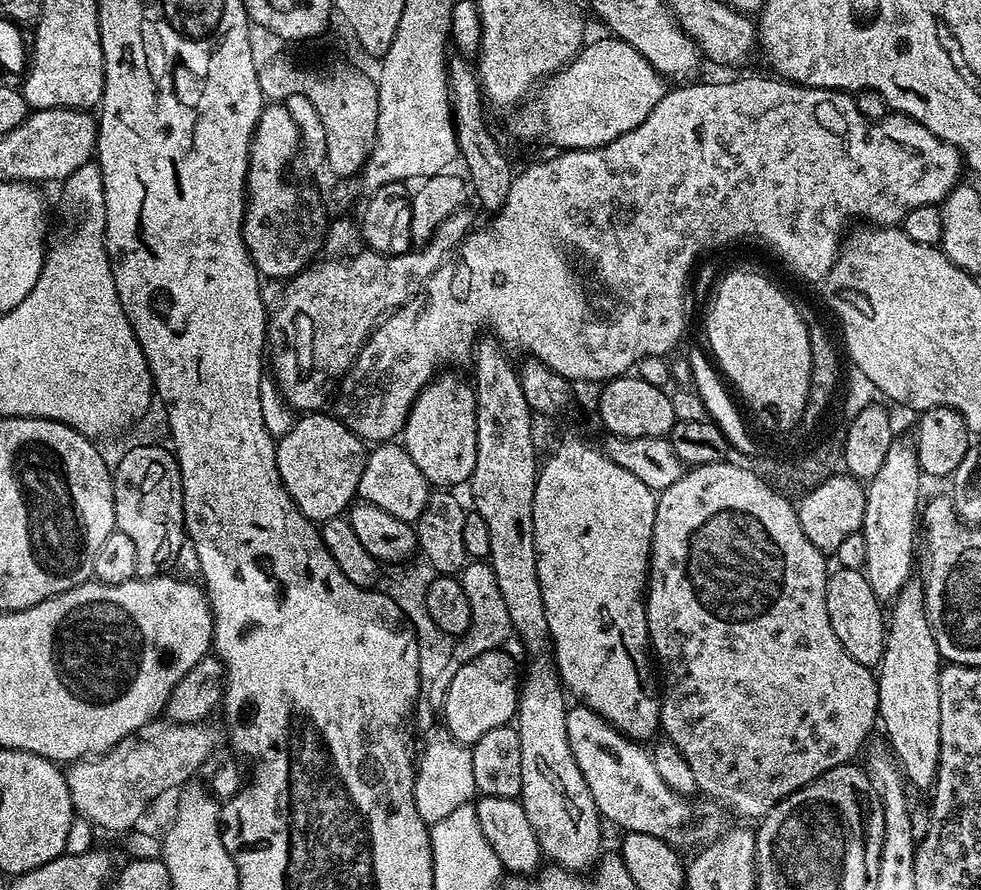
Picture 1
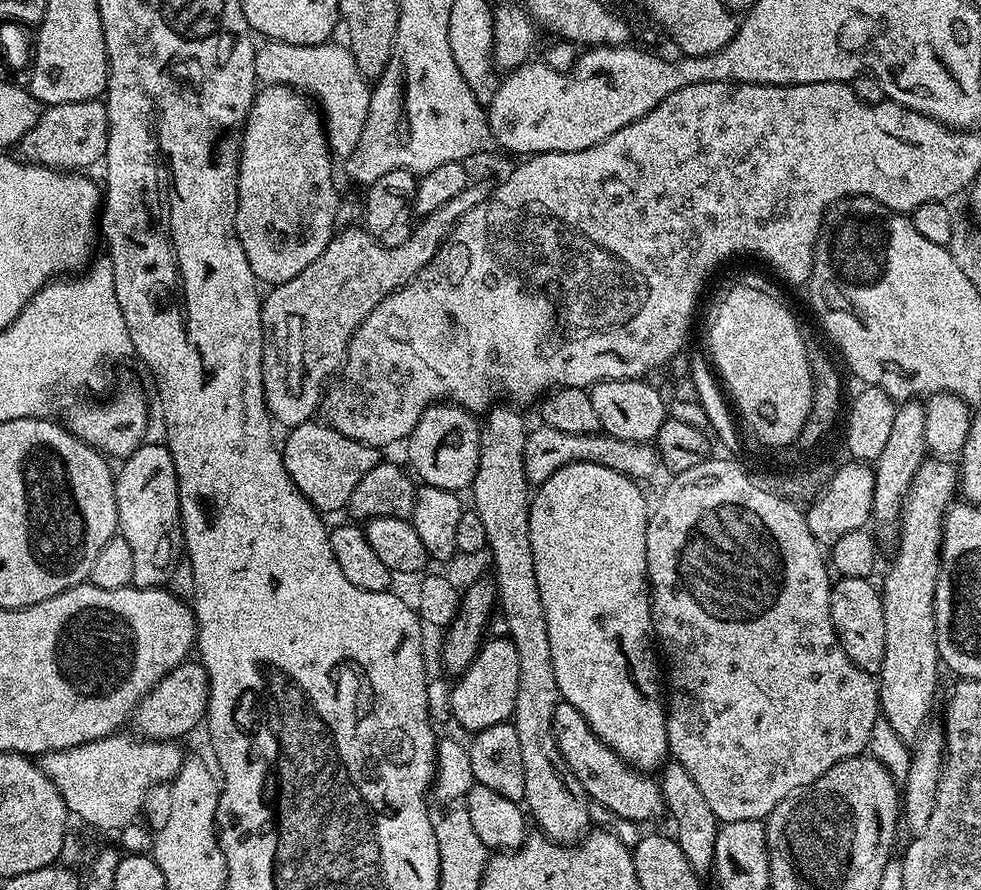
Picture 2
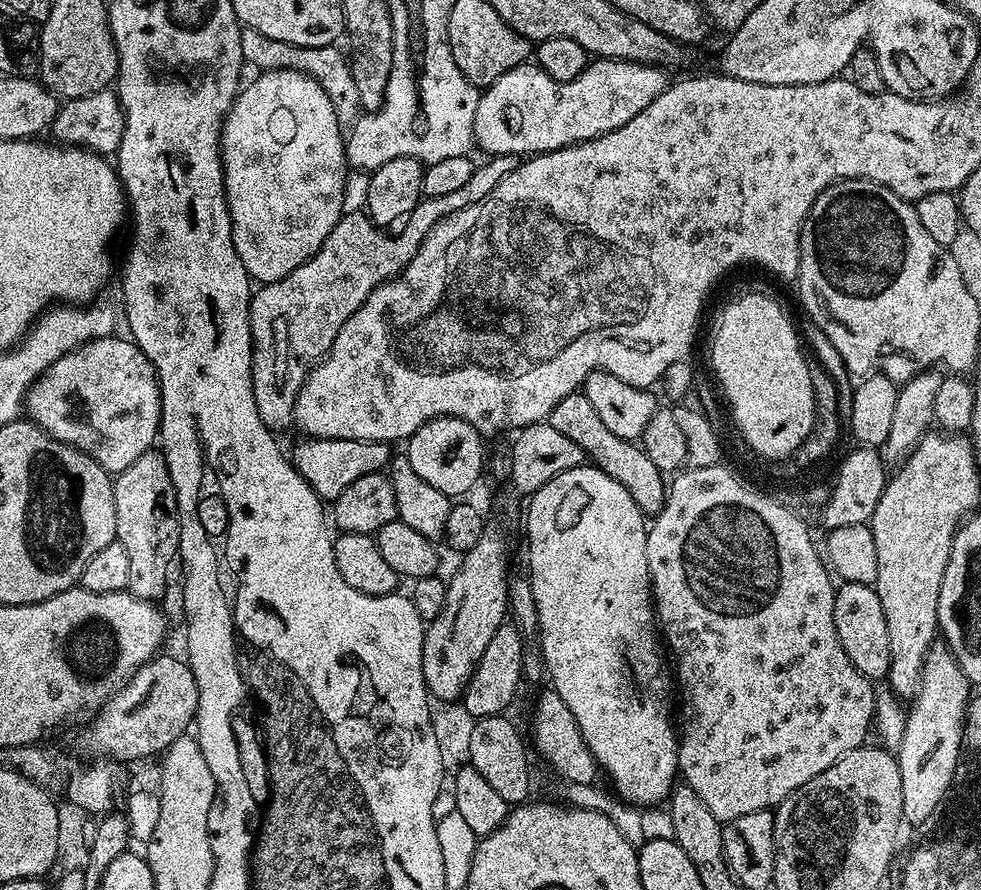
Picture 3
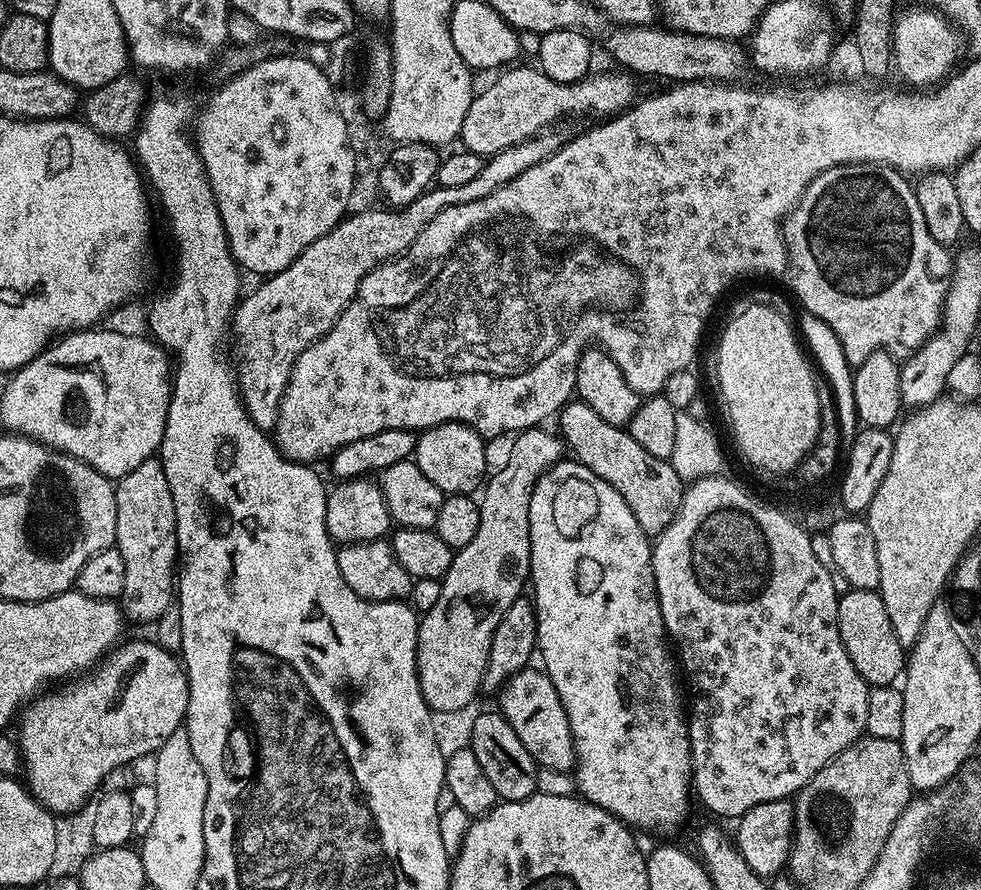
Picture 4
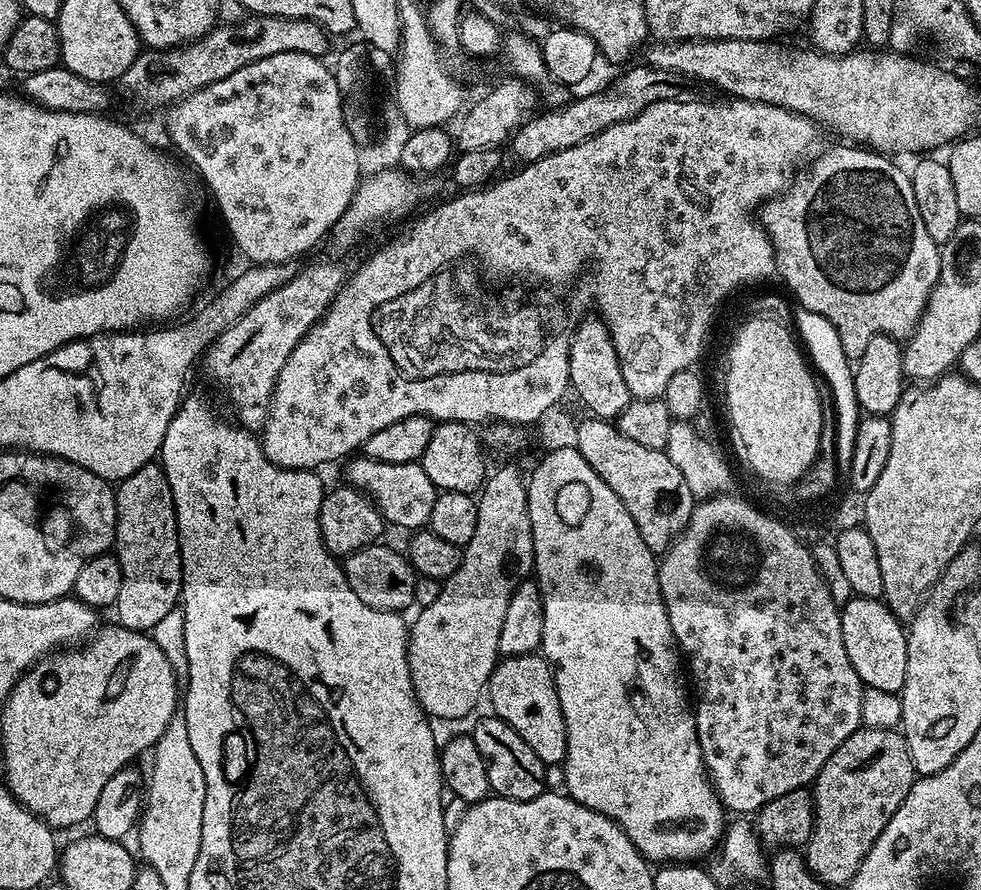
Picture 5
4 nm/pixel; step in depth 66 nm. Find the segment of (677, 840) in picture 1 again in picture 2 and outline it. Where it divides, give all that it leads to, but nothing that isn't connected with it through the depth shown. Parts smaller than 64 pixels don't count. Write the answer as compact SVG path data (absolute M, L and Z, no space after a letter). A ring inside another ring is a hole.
M561 702L554 710L552 729L566 766L570 766L574 778L578 778L578 782L584 787L589 801L596 803L597 800L606 811L613 812L618 819L633 820L636 824L642 823L643 820L652 820L659 812L665 811L664 796L660 793L659 783L625 764L616 753L609 750L596 737L586 718L578 714L578 710Z

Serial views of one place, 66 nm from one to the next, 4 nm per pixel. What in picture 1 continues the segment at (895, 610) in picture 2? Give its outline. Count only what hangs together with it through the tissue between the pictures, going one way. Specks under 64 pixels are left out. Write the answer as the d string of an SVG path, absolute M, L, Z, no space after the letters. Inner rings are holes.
M909 579L908 583L902 586L902 590L896 596L895 600L891 601L889 611L886 616L886 635L884 638L884 656L880 659L878 671L875 673L876 685L878 686L878 720L884 724L884 732L888 735L887 747L890 749L891 755L894 757L905 781L909 785L912 784L916 788L931 789L936 782L936 767L940 761L940 711L938 710L938 678L940 677L940 669L942 661L940 659L940 651L934 642L934 634L930 630L930 622L926 618L926 606L924 605L924 586L919 579Z

